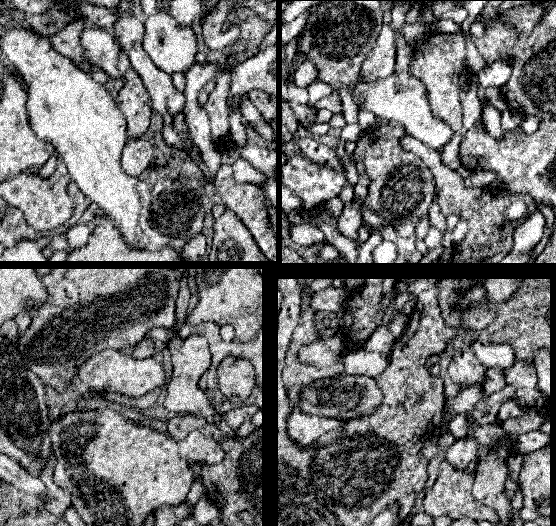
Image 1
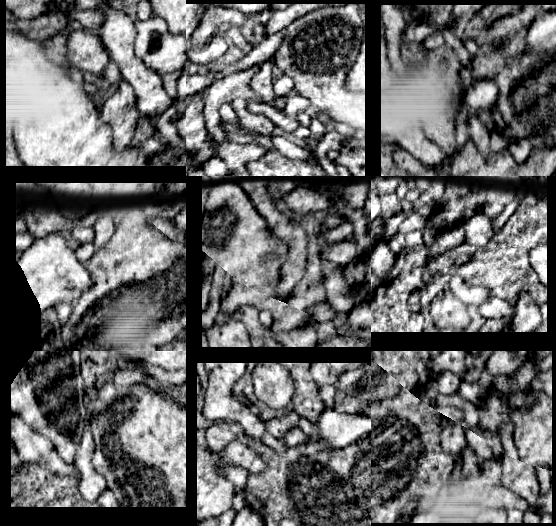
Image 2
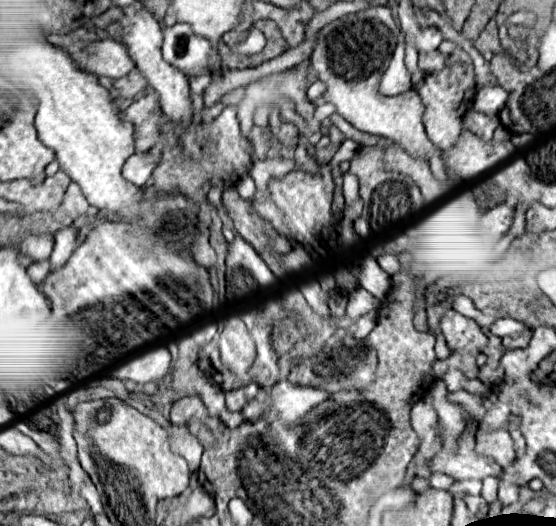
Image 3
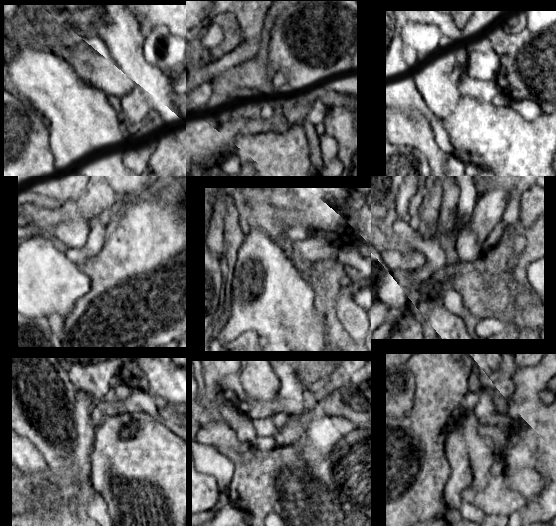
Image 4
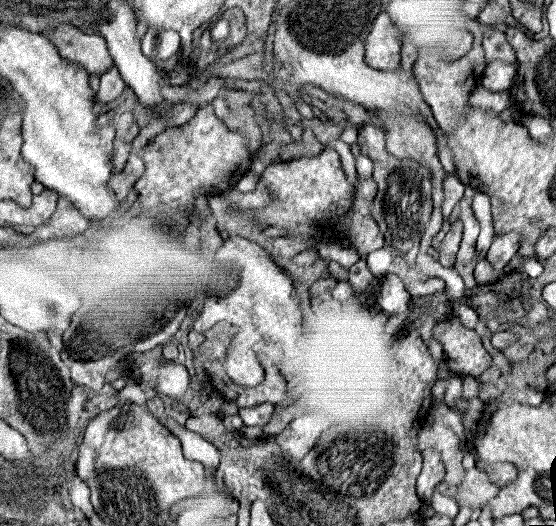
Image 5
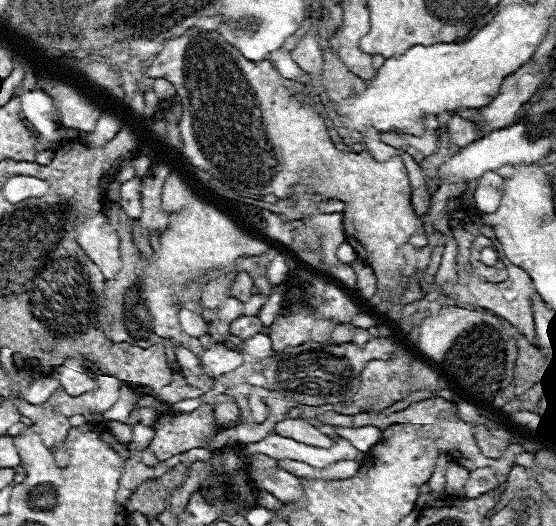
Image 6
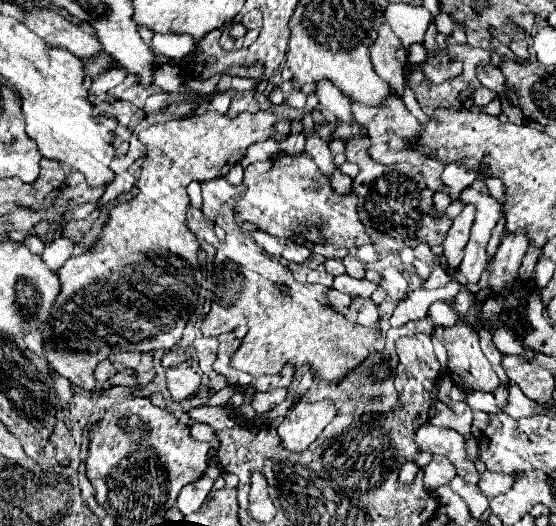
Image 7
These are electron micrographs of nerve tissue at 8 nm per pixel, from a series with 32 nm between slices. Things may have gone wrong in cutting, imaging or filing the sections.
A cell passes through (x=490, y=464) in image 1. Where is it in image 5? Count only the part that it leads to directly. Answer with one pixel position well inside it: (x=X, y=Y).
(x=503, y=474)

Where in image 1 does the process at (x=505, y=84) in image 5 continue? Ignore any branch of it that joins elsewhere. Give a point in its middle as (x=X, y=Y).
(x=495, y=75)

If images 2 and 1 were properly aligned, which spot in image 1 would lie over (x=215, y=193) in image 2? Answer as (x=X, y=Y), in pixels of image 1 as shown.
(x=219, y=230)

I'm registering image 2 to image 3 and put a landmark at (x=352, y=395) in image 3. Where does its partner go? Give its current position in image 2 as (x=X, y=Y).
(x=383, y=410)

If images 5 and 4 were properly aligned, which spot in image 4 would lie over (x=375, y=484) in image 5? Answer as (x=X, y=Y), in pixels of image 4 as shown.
(x=401, y=488)

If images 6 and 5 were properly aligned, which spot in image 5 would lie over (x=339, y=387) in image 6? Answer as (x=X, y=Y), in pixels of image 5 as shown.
(x=415, y=182)

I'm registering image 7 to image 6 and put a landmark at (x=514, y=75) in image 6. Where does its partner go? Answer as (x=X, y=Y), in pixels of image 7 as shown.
(x=46, y=39)

